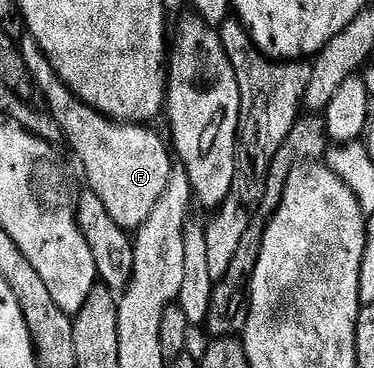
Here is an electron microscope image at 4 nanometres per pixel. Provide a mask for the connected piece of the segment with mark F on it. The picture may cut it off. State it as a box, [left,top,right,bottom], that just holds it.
[20,33,172,232]

